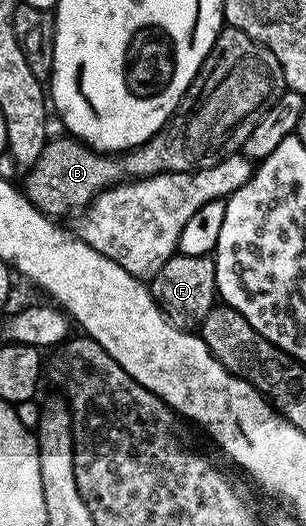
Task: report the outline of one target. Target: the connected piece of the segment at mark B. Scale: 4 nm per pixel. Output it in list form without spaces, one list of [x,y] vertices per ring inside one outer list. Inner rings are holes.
[[[224,27],[218,32],[216,43],[210,49],[210,54],[204,59],[200,71],[194,76],[194,81],[188,91],[180,99],[176,111],[169,121],[160,127],[146,142],[138,145],[122,155],[111,155],[90,148],[77,137],[65,135],[54,140],[47,140],[44,151],[40,151],[40,159],[32,168],[25,170],[26,186],[24,192],[27,199],[43,213],[54,219],[62,219],[65,213],[81,211],[94,200],[94,196],[103,193],[111,185],[117,185],[129,174],[131,178],[151,177],[157,173],[193,173],[196,169],[211,169],[225,157],[241,150],[242,144],[252,135],[252,127],[260,123],[260,119],[280,99],[287,88],[284,71],[272,55],[267,45],[253,41],[244,31]]]

